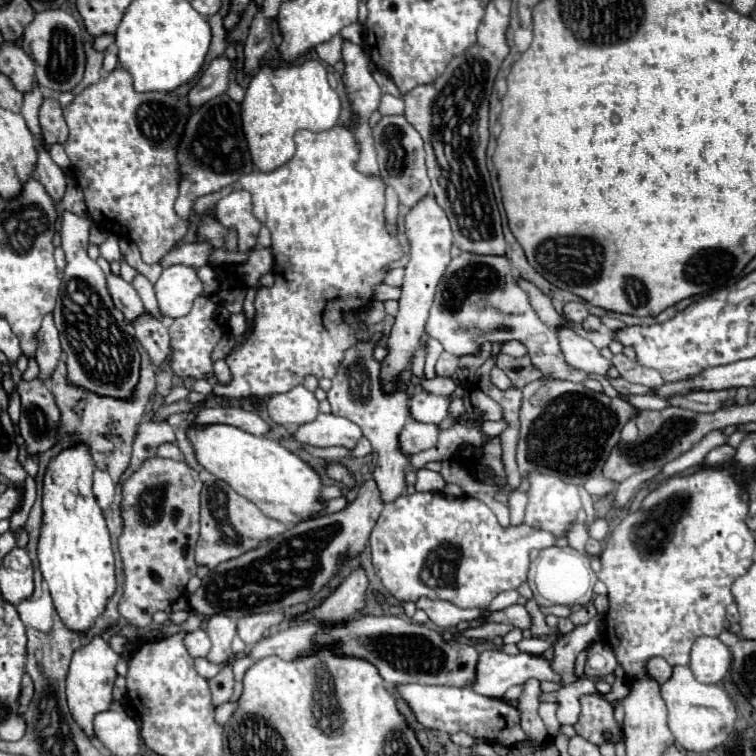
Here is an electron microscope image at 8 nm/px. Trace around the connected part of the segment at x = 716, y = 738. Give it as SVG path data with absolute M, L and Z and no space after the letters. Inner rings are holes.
M675 666L673 676L661 686L663 698L669 708L669 728L675 740L691 752L709 752L721 746L733 730L735 724L735 704L727 692L713 684L701 684L693 678L689 666Z

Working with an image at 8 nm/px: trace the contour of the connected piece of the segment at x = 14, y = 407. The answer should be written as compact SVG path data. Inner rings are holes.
M15 388L9 396L9 416L11 416L13 424L19 422L19 414L21 414L21 402L19 402L19 394L17 394L17 388Z

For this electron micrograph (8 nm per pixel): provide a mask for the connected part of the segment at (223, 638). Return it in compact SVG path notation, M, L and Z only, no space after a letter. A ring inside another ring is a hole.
M211 616L207 622L207 634L211 638L211 650L207 654L207 660L213 664L227 662L233 654L231 640L237 634L235 622L229 616Z

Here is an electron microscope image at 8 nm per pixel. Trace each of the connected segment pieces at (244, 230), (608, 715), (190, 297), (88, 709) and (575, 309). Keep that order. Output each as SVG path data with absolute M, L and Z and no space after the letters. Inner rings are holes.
M233 190L229 196L225 196L217 202L215 214L223 226L237 230L241 252L257 246L257 234L259 234L261 222L251 212L251 194L249 192Z
M599 694L581 696L581 716L575 724L575 730L579 736L587 738L597 746L603 742L603 732L611 732L613 742L621 738L619 724L613 716L613 704L605 702Z
M169 266L155 282L159 312L169 318L181 318L191 310L195 296L203 294L203 284L191 266Z
M95 636L89 644L85 644L85 646L75 650L75 654L71 658L69 674L67 674L67 702L69 702L69 710L71 710L73 718L75 718L75 722L83 728L83 732L87 736L93 736L93 718L95 718L95 714L103 712L103 710L107 710L111 706L111 690L113 690L113 682L117 678L117 672L115 672L111 660L107 656L103 656L105 652L109 656L115 654L103 638Z
M569 302L569 304L565 304L563 314L565 314L567 320L571 320L575 324L581 324L589 316L589 312L587 312L587 308L585 308L583 302Z

